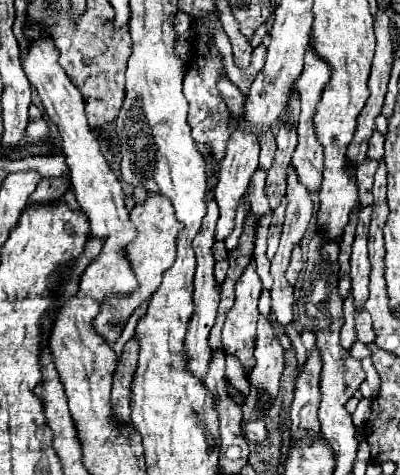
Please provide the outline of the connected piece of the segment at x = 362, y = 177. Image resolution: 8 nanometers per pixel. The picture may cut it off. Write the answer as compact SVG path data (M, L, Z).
M367 158L367 160L355 170L361 206L367 206L367 204L373 202L371 186L373 186L373 174L375 174L375 170L377 170L377 160L371 160L371 158Z

